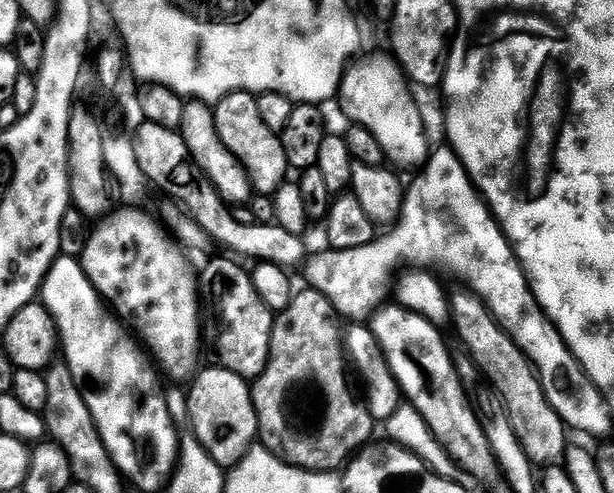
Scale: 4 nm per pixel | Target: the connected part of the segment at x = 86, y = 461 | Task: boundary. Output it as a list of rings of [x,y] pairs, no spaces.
[[[57,363],[49,369],[43,370],[45,393],[48,396],[47,402],[42,410],[42,416],[46,426],[46,433],[49,438],[63,452],[63,456],[70,462],[77,461],[87,476],[95,476],[93,470],[105,469],[110,462],[108,453],[104,449],[100,433],[96,429],[94,419],[84,402],[84,395],[76,386],[76,380],[72,378],[72,372],[67,365]]]

